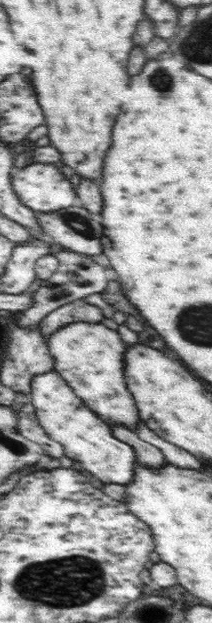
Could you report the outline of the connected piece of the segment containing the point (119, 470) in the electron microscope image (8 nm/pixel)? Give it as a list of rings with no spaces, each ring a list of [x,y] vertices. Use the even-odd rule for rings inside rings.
[[[57,371],[35,375],[30,394],[38,424],[50,440],[61,444],[64,454],[71,458],[76,466],[104,484],[125,486],[133,480],[134,468],[139,463],[134,448],[117,440],[110,426],[81,401]]]

